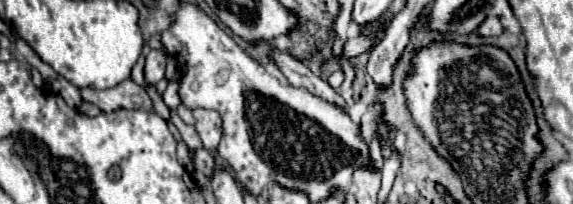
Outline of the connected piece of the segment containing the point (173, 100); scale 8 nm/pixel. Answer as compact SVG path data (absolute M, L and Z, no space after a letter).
M176 80L168 84L168 88L166 88L166 92L164 92L162 98L164 98L164 104L166 104L170 110L176 110L176 108L178 108L180 96L178 96L178 82L176 82Z

